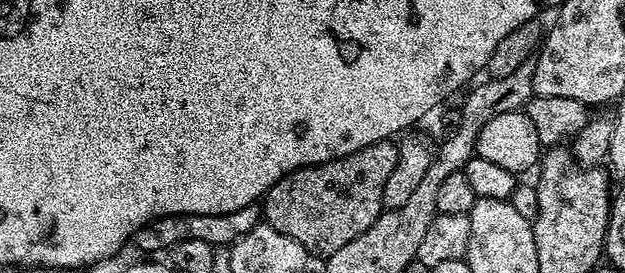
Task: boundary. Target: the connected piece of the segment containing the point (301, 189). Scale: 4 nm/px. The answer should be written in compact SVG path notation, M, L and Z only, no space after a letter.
M392 141L367 144L367 148L359 148L359 152L351 152L342 158L324 162L318 166L305 166L302 170L291 172L283 176L271 189L265 193L263 199L264 225L275 228L275 232L283 232L283 236L291 236L310 255L328 256L339 252L343 244L351 244L355 236L367 232L371 224L375 224L377 217L383 212L383 184L387 184L387 176L395 168L397 147Z

